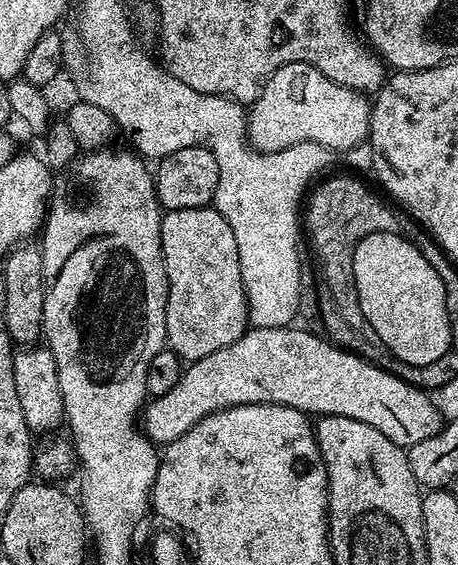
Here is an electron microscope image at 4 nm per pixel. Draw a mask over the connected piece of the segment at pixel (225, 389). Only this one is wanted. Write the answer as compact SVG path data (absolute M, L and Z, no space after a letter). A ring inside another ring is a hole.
M296 325L252 327L242 337L238 337L238 341L226 345L226 349L218 349L218 353L210 353L210 357L202 357L197 363L185 366L174 389L153 398L143 408L142 431L153 443L167 445L178 441L178 437L182 437L194 425L198 425L198 421L213 415L215 411L251 403L277 403L312 417L337 415L362 421L405 449L413 447L418 441L426 441L426 437L434 437L434 433L441 429L442 416L432 403L431 394L411 387L407 378L396 373L391 375L380 367L383 366L338 347L327 338L319 339L308 331L299 331Z

